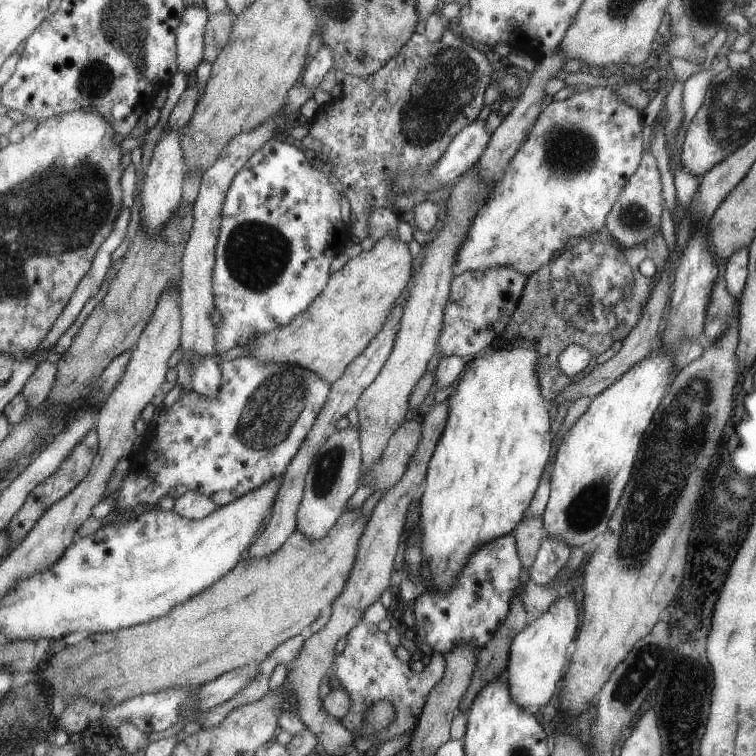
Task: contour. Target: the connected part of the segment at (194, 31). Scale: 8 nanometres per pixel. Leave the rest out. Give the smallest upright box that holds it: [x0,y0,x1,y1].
[177,6,209,74]

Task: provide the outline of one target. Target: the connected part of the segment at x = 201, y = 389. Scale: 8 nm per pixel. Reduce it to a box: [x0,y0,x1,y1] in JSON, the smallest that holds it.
[192,356,222,398]

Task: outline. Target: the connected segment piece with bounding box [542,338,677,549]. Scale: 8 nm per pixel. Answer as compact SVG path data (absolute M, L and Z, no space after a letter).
M661 338L646 360L635 364L602 394L593 397L588 410L560 440L542 522L547 536L564 540L571 549L600 539L608 530L622 490L633 476L644 433L666 388L677 376L672 357L657 352L660 343Z

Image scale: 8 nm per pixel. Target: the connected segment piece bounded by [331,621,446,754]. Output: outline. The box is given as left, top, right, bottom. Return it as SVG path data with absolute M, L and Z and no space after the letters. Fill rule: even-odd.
M360 621L347 634L346 647L344 651L336 655L332 661L331 668L340 680L340 688L344 688L350 696L350 708L341 723L356 734L354 745L360 754L367 750L378 748L380 744L398 738L402 734L413 734L422 709L425 707L426 699L433 688L445 678L446 658L444 654L436 651L429 651L431 661L420 673L411 670L409 663L402 662L395 654L395 650L390 646L386 633L382 632L378 625L368 624ZM378 700L390 700L396 718L391 726L378 730L374 734L360 734L364 716L370 711L372 704Z

